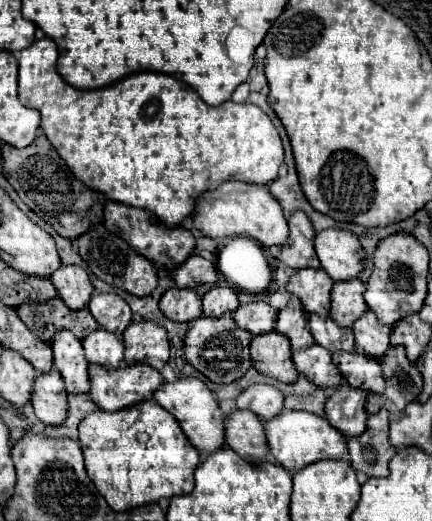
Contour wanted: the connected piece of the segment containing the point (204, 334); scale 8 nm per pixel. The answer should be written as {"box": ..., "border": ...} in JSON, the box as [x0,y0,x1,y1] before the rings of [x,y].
{"box":[184,313,252,385],"border":[[[224,313],[218,319],[200,317],[200,319],[192,321],[192,325],[186,333],[184,355],[186,355],[186,361],[196,371],[200,371],[204,377],[208,377],[212,383],[226,385],[226,383],[234,383],[240,377],[244,377],[244,373],[252,367],[250,353],[248,353],[250,341],[252,341],[252,335],[244,329],[238,329],[230,313]]]}

